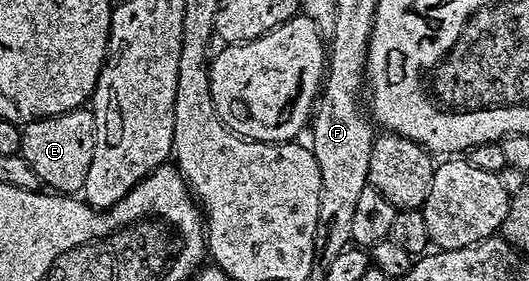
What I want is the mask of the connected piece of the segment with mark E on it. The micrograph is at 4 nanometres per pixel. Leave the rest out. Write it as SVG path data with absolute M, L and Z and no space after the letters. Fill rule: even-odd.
M89 107L74 108L71 112L34 120L22 128L22 151L20 155L28 162L47 189L58 194L78 194L82 192L88 178L88 166L92 166L92 150L96 146L96 122Z

